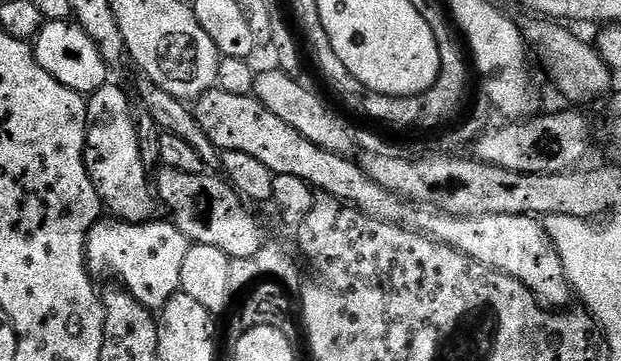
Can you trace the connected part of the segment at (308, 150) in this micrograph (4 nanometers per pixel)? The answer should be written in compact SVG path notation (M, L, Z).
M212 87L202 96L198 96L195 101L195 111L199 126L203 126L203 134L215 142L215 146L222 152L239 150L243 154L251 154L251 158L256 158L258 162L263 162L267 170L271 170L274 176L291 174L295 178L303 178L317 192L331 194L337 200L342 200L344 204L358 208L359 211L367 213L369 216L379 218L383 222L400 224L406 228L411 228L419 232L424 232L432 240L438 240L441 244L451 246L460 252L466 252L475 262L486 264L489 268L499 270L532 290L534 298L542 304L544 308L550 310L565 310L570 307L569 299L574 299L573 287L569 285L567 270L563 270L563 258L559 258L559 250L555 242L547 234L544 223L540 219L531 216L508 216L507 214L487 214L486 216L449 216L446 212L438 212L431 208L418 206L412 200L405 200L399 194L379 186L366 174L364 167L360 163L356 164L349 156L336 156L333 152L325 152L315 142L303 138L295 126L287 126L283 118L271 114L267 106L263 106L257 101L257 97L244 96L243 94L227 94L219 87Z

